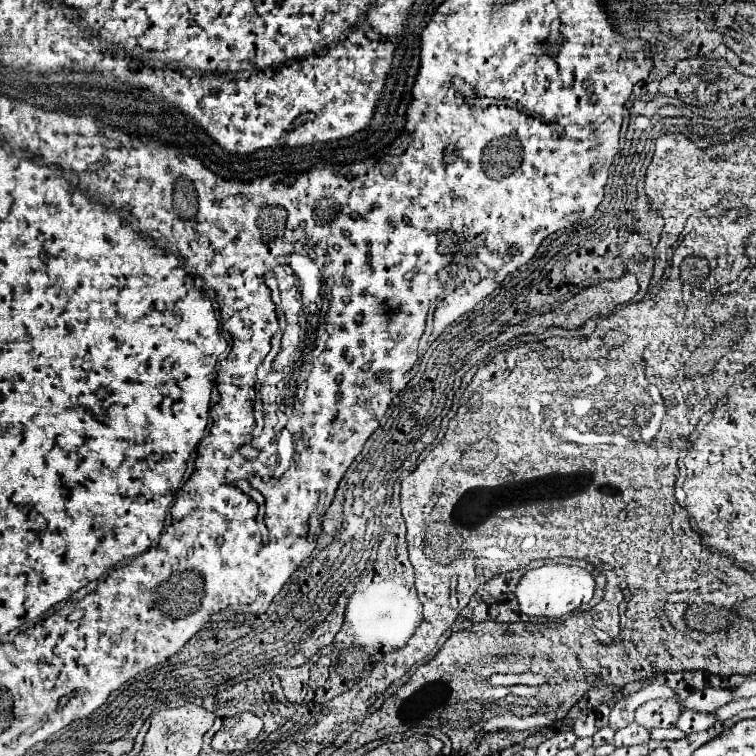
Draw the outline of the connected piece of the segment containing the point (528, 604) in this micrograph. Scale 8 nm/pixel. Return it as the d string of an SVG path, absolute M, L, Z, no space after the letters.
M550 564L550 566L528 570L516 588L516 598L518 598L520 610L528 616L560 618L564 614L578 610L582 604L588 604L594 596L594 588L596 588L596 580L592 574L588 574L588 570L578 566Z

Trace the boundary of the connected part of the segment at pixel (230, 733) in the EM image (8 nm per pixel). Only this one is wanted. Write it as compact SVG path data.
M240 712L224 720L222 728L216 732L212 740L212 748L222 752L242 750L260 734L260 730L262 730L262 718L250 712Z

